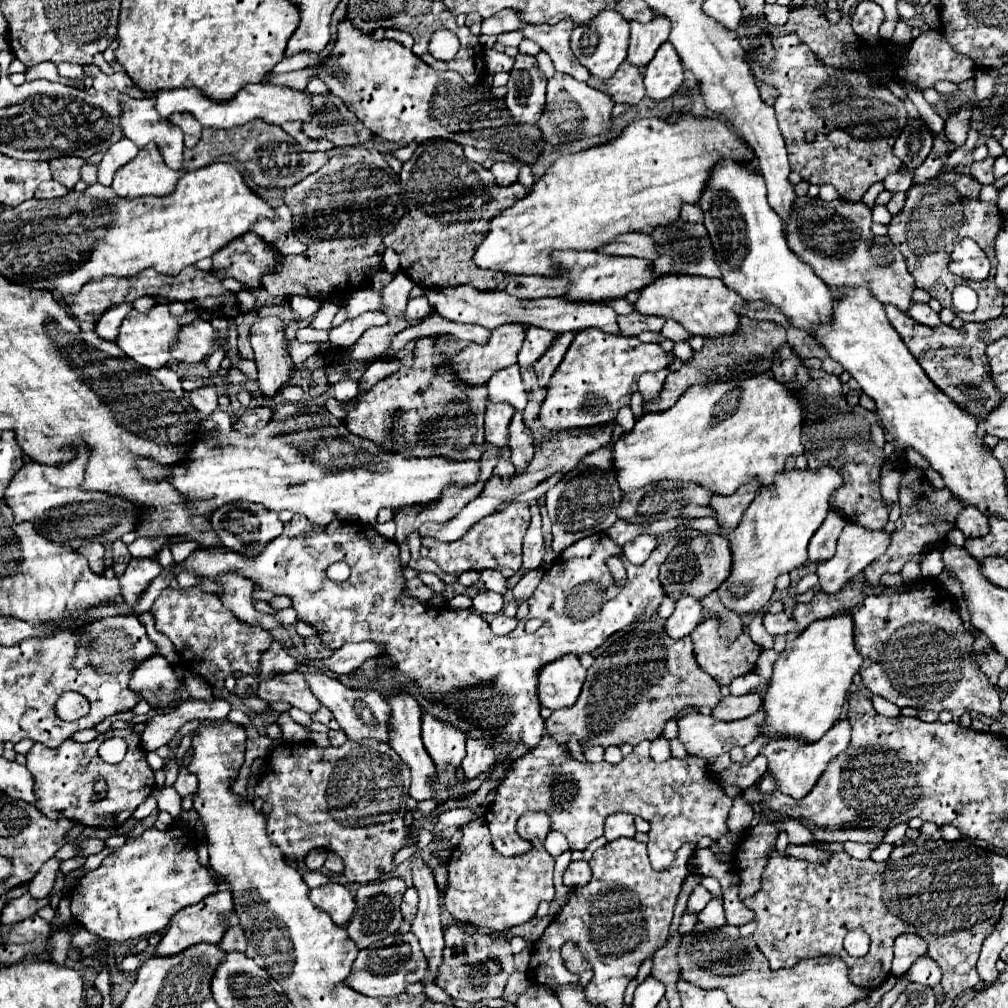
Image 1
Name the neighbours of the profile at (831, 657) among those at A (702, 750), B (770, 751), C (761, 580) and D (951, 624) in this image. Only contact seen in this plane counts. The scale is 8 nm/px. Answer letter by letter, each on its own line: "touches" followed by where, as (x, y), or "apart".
A: touches (764, 720)
B: touches (805, 739)
C: apart
D: touches (854, 641)

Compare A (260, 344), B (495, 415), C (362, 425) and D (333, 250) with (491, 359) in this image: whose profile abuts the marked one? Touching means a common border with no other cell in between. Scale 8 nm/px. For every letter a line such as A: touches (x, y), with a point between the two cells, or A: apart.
A: apart
B: apart
C: touches (460, 378)
D: apart

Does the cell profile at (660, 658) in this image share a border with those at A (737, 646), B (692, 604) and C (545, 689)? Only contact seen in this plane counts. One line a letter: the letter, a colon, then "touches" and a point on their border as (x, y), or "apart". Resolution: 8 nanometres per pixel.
A: touches (699, 664)
B: touches (669, 634)
C: touches (577, 697)

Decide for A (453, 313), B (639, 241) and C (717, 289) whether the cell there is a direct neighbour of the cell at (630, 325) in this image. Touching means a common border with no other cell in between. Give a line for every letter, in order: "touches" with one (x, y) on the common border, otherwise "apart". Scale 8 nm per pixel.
A: touches (617, 324)
B: apart
C: touches (649, 314)

